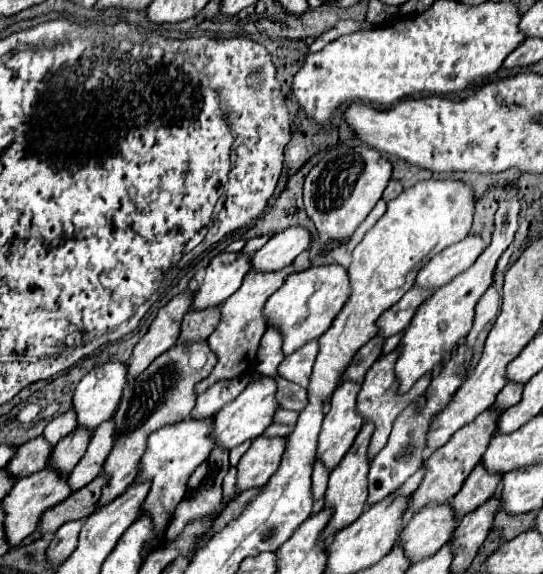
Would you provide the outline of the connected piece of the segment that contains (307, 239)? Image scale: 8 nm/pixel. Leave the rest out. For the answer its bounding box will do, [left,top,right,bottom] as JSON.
[251,227,311,271]

